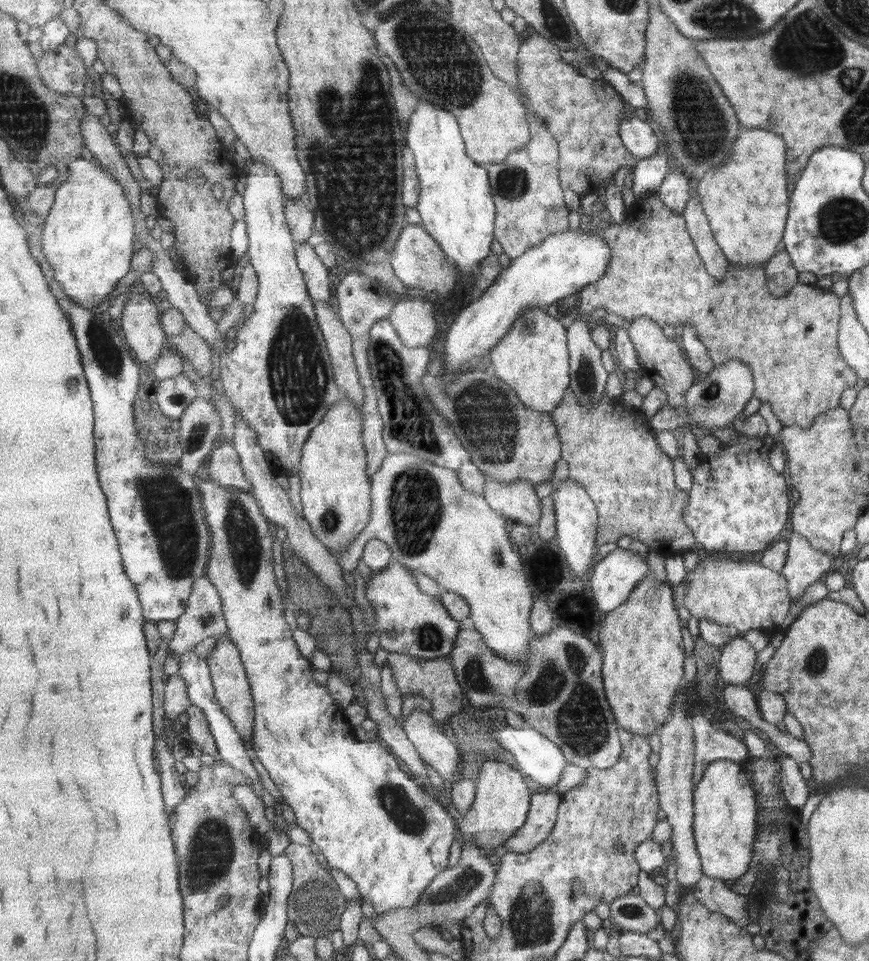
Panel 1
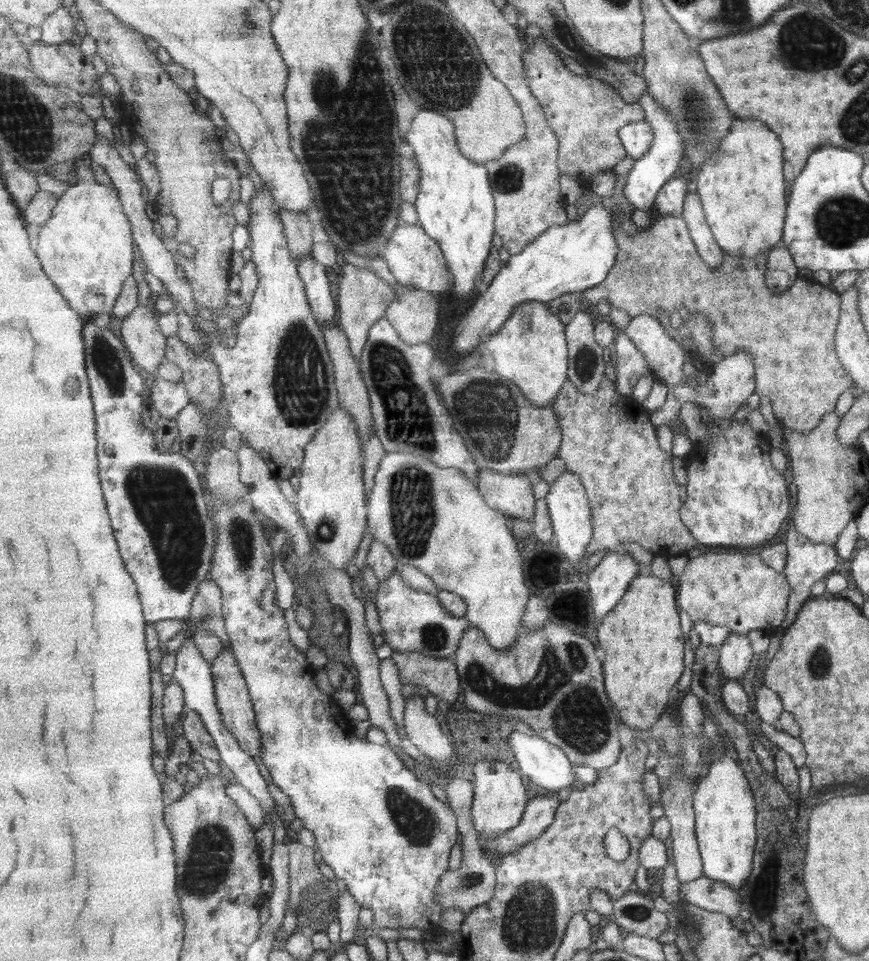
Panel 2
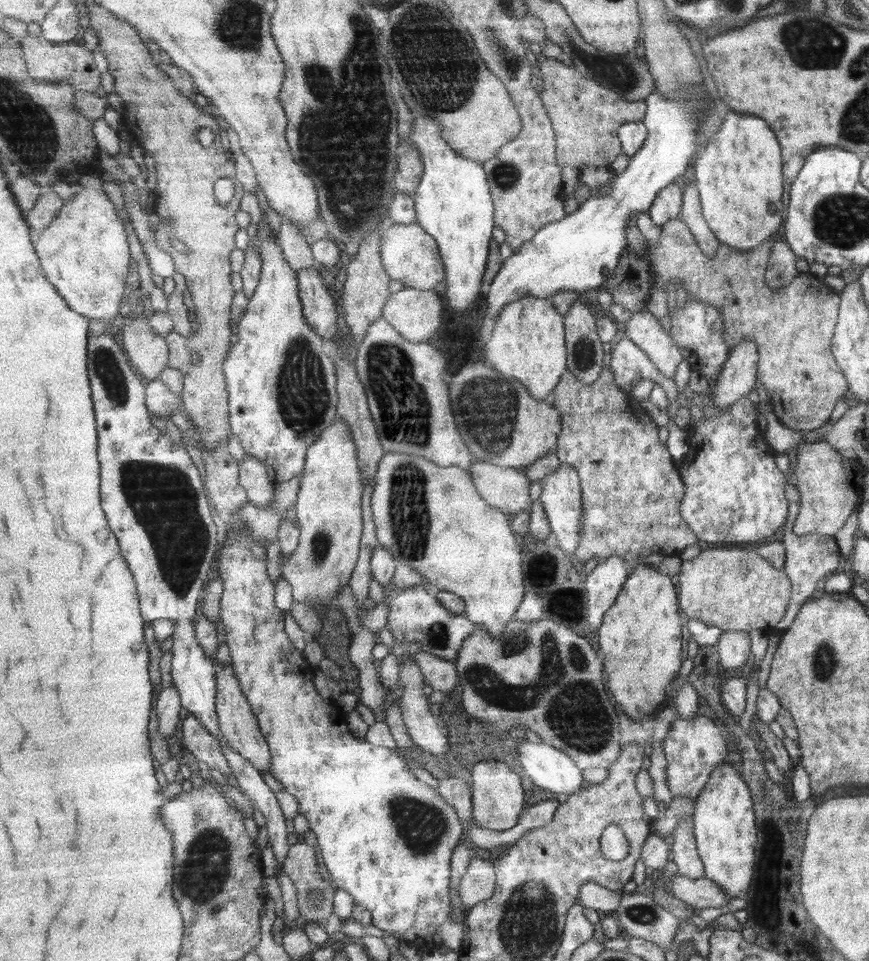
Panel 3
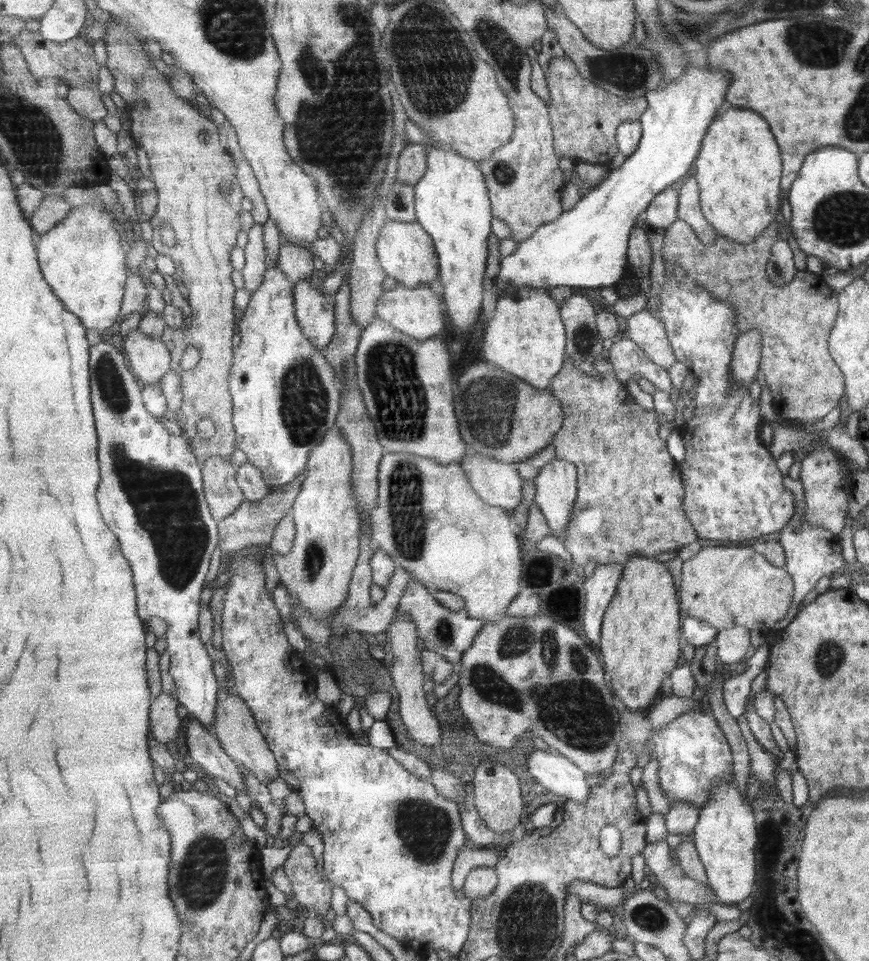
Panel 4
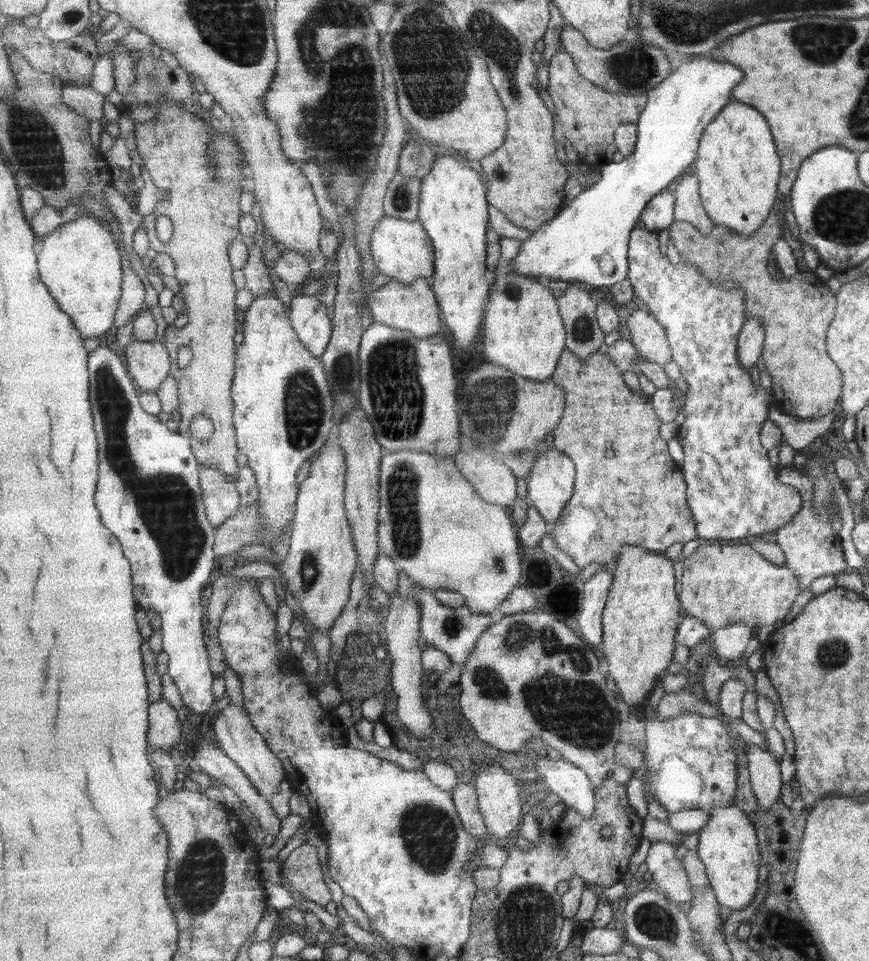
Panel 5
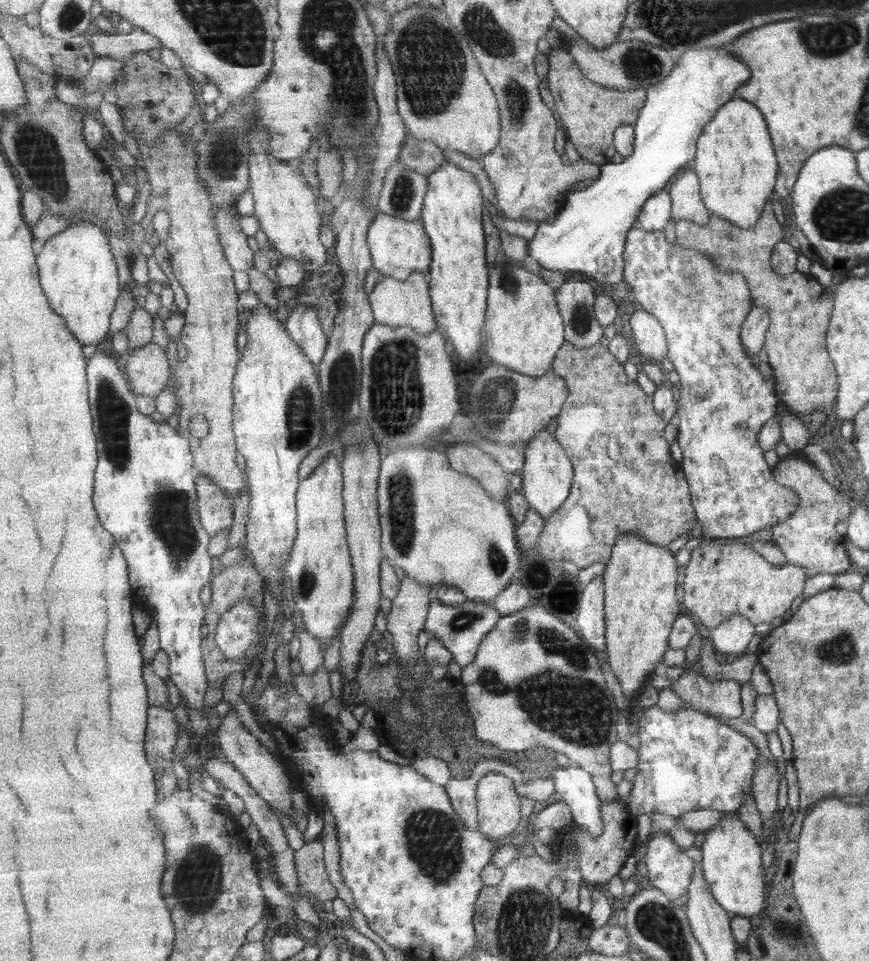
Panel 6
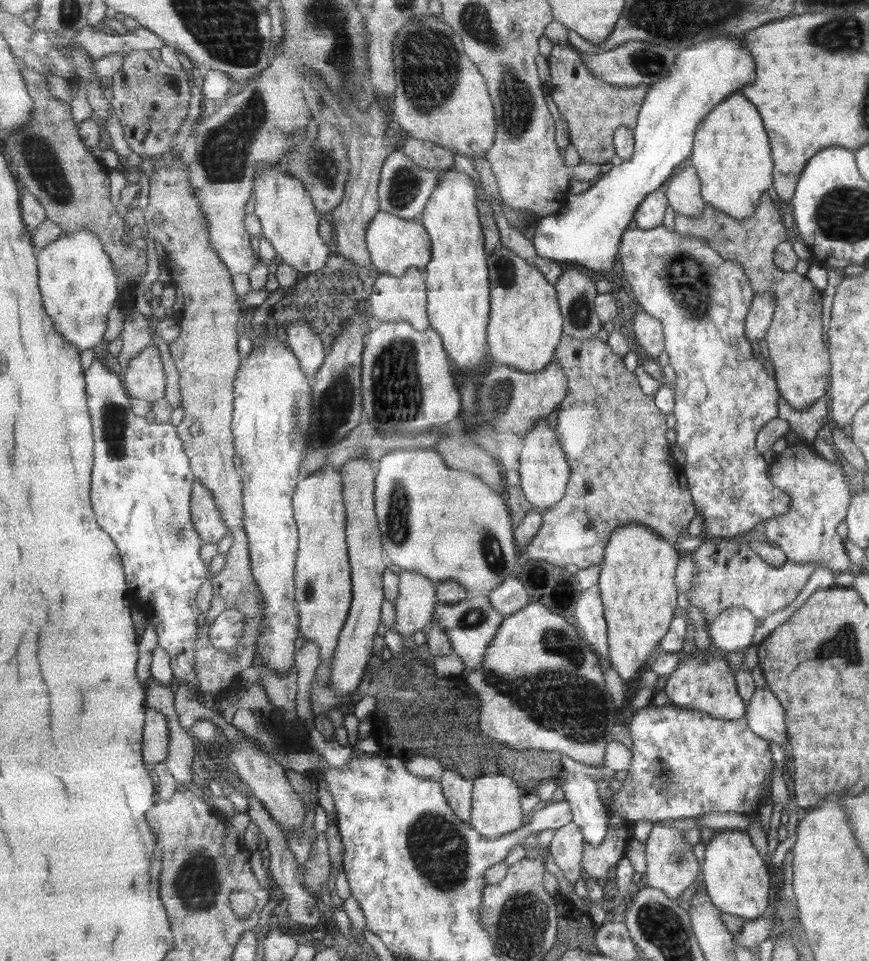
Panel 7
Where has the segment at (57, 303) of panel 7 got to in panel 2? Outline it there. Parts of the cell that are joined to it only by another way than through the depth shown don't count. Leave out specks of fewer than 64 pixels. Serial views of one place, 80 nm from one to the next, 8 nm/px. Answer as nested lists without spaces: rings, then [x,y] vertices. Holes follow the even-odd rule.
[[[87,159],[76,162],[76,174],[78,183],[70,186],[59,198],[59,206],[57,206],[53,218],[41,227],[35,250],[48,277],[56,283],[73,310],[85,316],[103,313],[113,316],[113,306],[115,306],[117,296],[123,290],[123,282],[133,272],[136,244],[134,243],[132,222],[125,215],[118,190],[115,187],[107,188],[107,186],[99,184]]]

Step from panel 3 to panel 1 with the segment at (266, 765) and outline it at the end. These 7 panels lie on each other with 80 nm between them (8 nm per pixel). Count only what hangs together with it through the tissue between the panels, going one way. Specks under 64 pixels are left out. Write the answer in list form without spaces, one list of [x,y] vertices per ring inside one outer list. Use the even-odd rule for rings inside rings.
[[[230,637],[218,638],[207,662],[211,667],[218,702],[224,708],[225,714],[229,716],[229,720],[233,722],[237,734],[240,734],[245,744],[252,748],[252,740],[256,733],[256,706],[239,647]]]

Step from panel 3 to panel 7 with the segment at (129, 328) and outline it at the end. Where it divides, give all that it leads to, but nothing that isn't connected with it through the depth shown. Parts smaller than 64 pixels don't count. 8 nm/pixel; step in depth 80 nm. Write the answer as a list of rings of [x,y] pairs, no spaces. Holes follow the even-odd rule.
[[[155,345],[148,346],[139,356],[132,358],[123,376],[123,383],[131,398],[145,399],[152,403],[165,398],[167,374]]]

